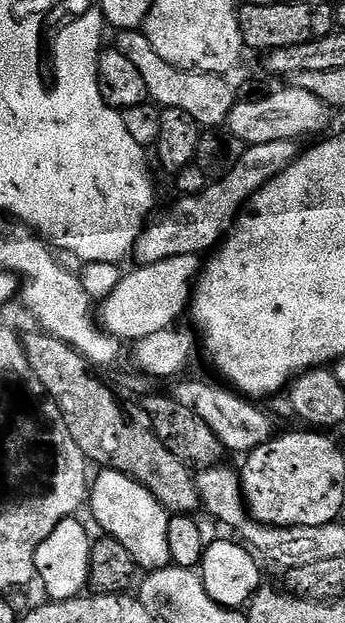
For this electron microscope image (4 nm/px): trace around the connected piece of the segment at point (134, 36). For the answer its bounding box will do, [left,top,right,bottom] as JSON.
[113,30,237,130]

